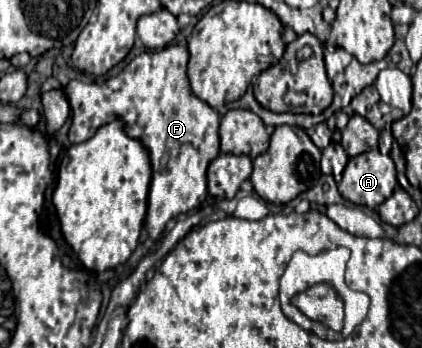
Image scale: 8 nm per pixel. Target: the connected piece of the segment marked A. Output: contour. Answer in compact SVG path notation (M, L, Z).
M372 148L348 160L338 190L344 200L374 210L392 196L396 184L392 158L380 154L378 148Z

